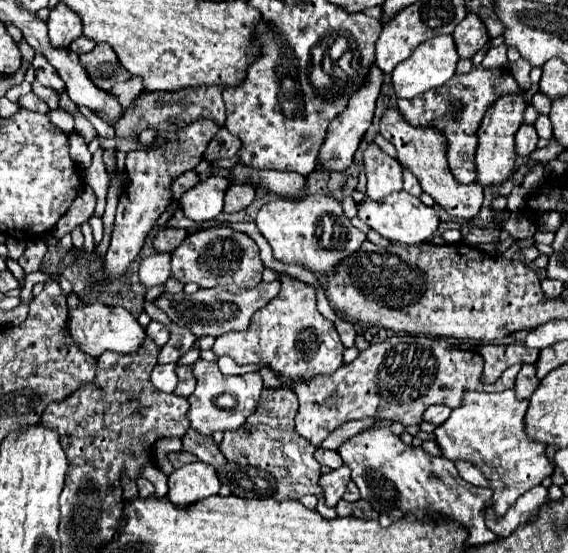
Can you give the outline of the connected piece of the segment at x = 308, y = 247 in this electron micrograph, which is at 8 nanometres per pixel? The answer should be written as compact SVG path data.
M309 193L301 199L271 199L259 209L255 223L279 261L309 267L309 271L321 273L331 273L341 259L355 253L365 241L365 233L353 227L343 215L341 203L323 193Z

